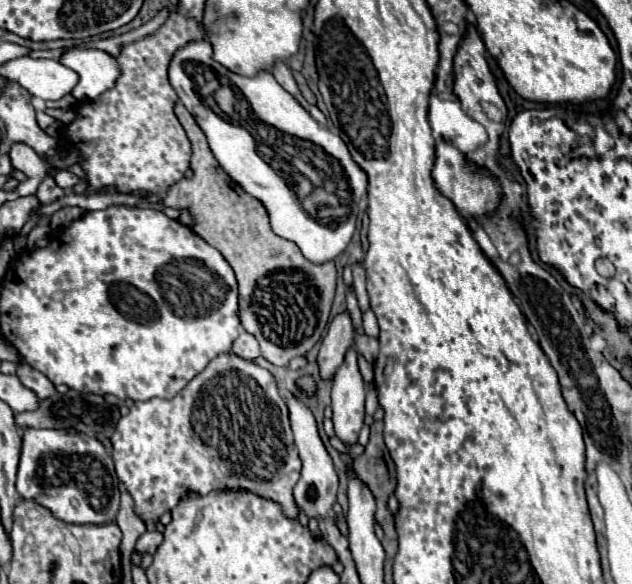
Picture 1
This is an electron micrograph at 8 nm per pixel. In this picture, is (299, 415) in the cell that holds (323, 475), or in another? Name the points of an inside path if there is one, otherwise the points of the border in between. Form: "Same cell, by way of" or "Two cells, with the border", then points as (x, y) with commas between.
Same cell, by way of (312, 445)

